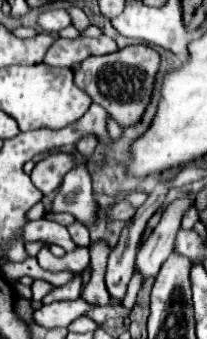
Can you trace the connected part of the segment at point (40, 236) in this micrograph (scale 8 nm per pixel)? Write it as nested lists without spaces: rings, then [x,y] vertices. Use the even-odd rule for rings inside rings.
[[[36,220],[36,222],[28,222],[24,226],[24,240],[30,242],[30,240],[42,240],[46,244],[58,244],[62,246],[66,252],[74,250],[74,242],[66,230],[66,226],[60,226],[52,220]]]

